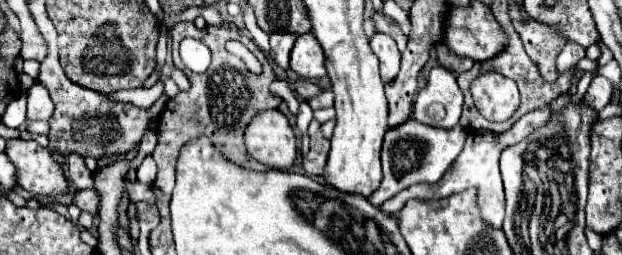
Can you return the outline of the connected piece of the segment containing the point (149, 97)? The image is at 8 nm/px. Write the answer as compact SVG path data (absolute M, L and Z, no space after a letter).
M157 80L153 88L135 88L135 90L121 90L111 94L109 98L115 98L119 102L131 102L139 108L151 108L163 94L163 82Z

